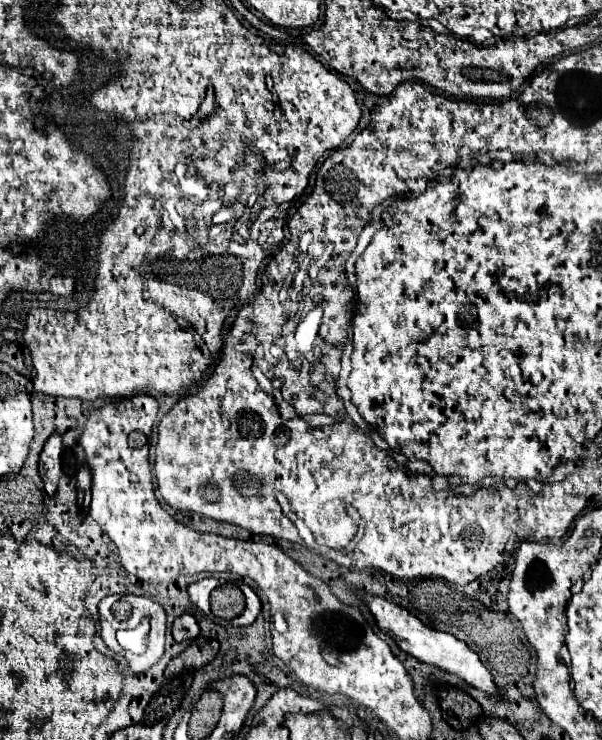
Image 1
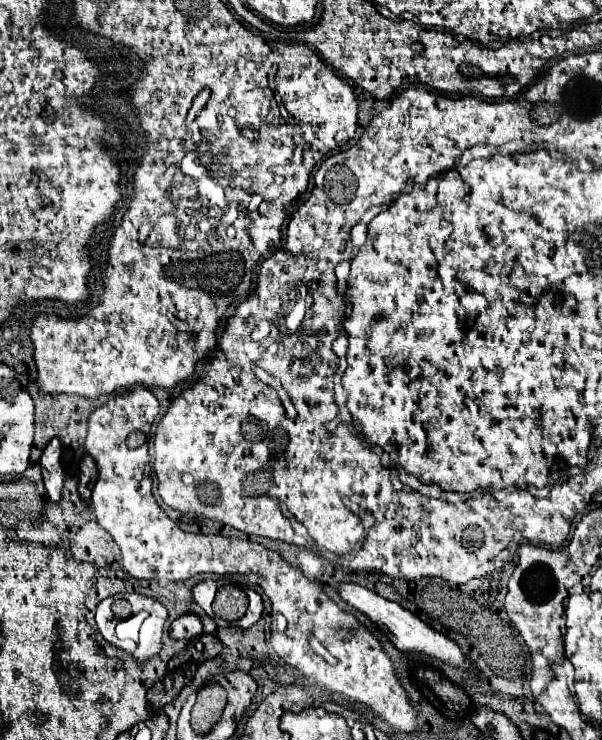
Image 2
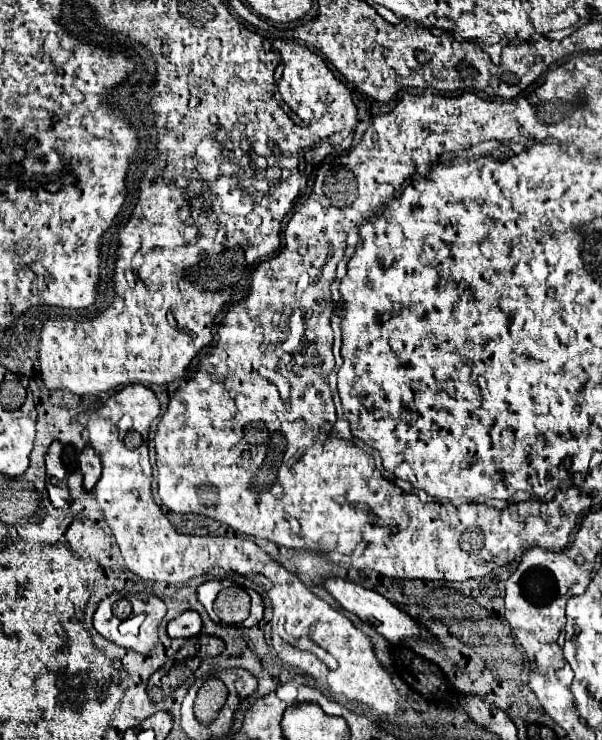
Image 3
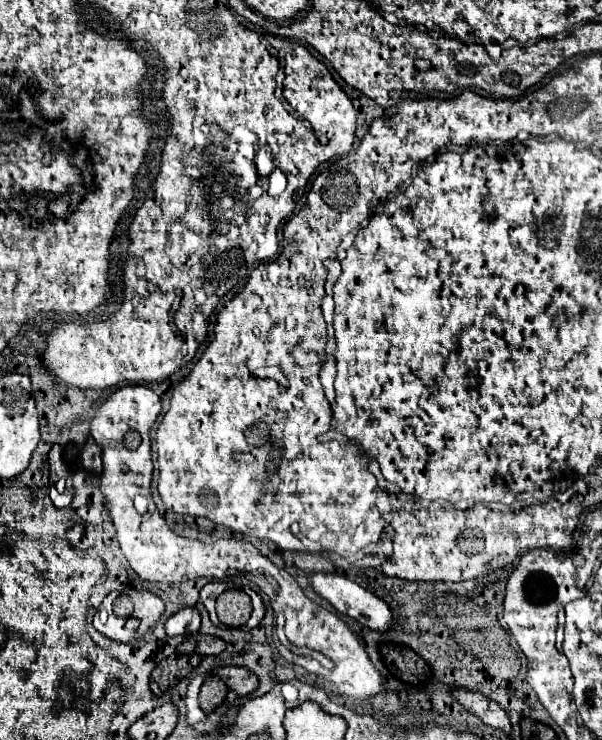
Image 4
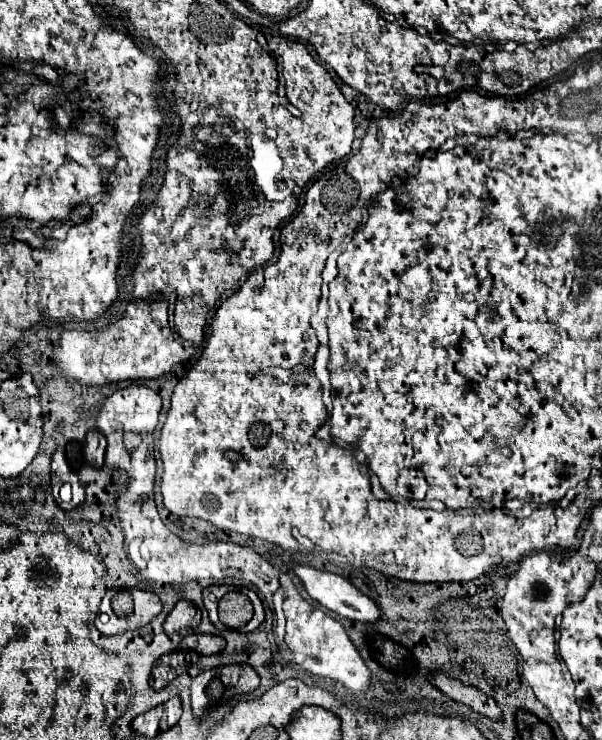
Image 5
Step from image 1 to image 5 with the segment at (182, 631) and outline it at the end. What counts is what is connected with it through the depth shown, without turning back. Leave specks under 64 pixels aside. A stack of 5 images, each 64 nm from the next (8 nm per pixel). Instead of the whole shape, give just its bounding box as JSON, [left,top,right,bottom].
[164,600,200,634]

